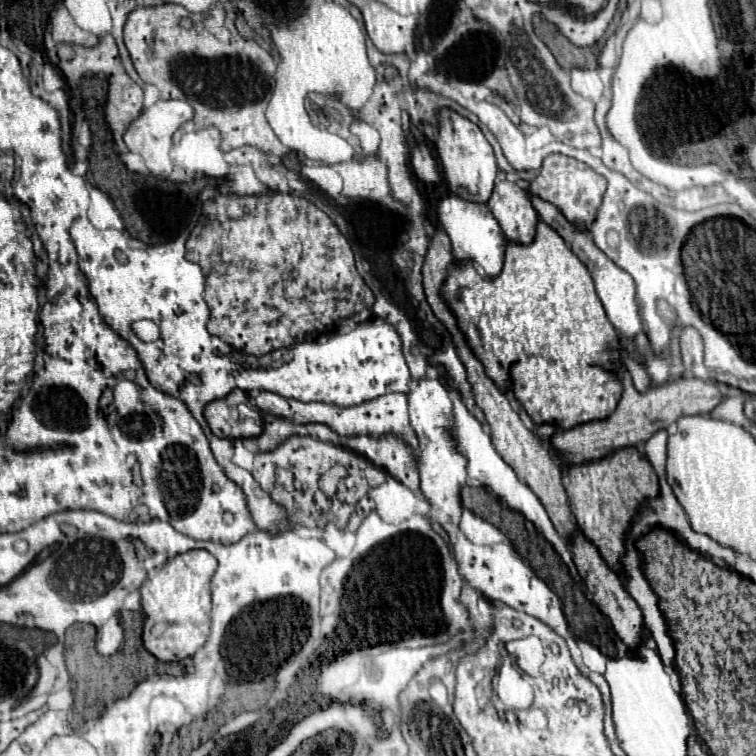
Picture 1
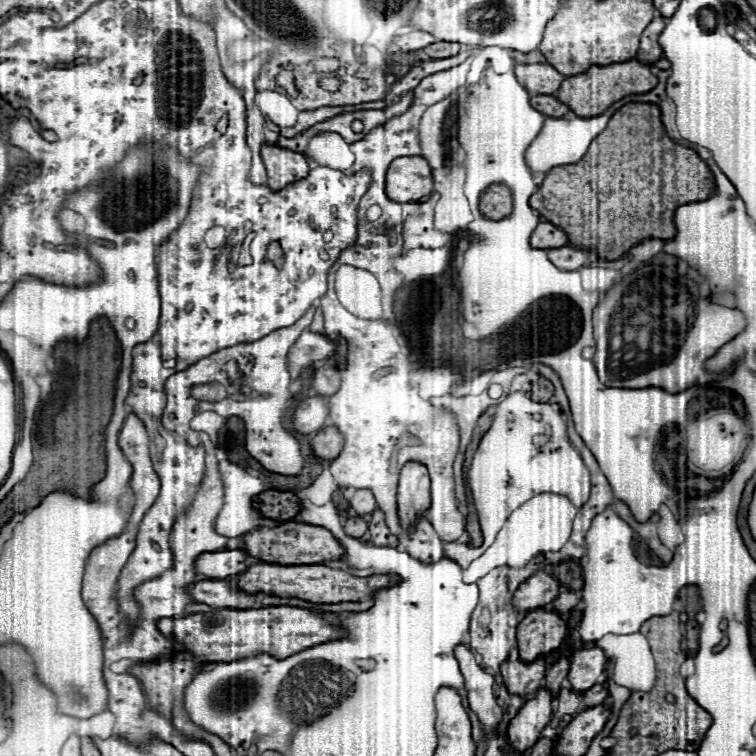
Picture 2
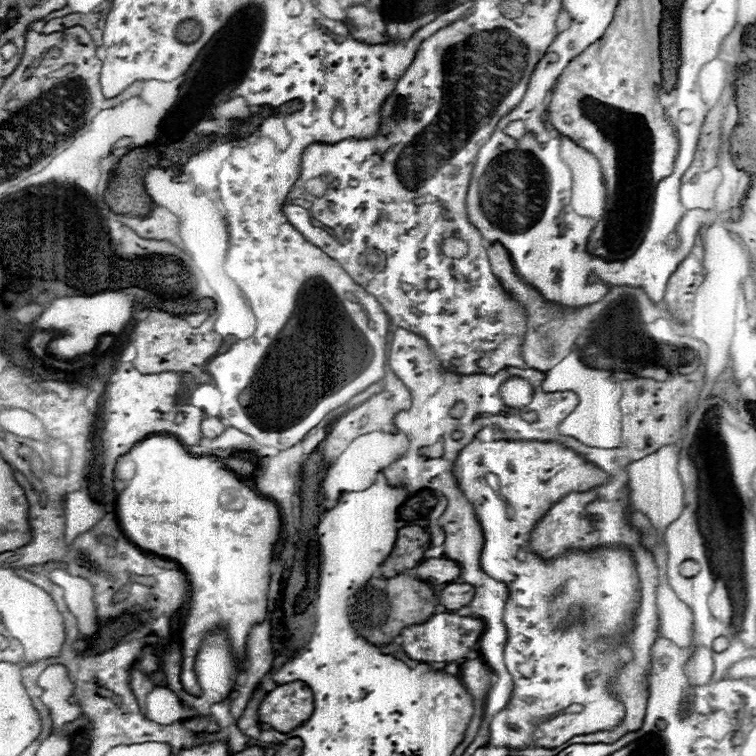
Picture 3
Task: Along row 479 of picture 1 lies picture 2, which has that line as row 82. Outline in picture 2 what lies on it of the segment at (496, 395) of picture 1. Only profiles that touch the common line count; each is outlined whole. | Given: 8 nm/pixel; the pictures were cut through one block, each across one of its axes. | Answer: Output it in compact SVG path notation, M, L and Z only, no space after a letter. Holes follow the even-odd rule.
M516 64L514 68L518 82L530 92L546 92L546 94L554 94L562 80L566 76L562 76L556 68L552 68L550 64Z

